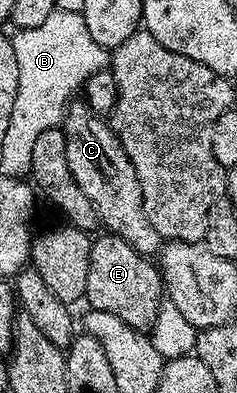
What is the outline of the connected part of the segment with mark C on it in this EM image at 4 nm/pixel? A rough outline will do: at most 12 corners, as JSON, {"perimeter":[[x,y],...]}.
{"perimeter":[[70,101],[63,113],[73,182],[100,225],[142,256],[161,237],[110,123]]}

